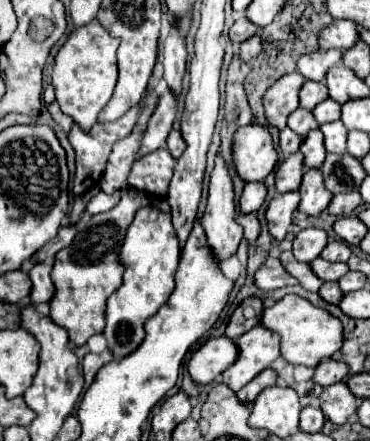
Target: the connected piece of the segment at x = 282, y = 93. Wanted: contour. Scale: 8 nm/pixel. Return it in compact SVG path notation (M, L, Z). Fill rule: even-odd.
M295 71L281 77L275 85L269 87L265 93L265 115L271 125L283 129L287 125L289 113L299 107L299 91L305 83L305 77Z

